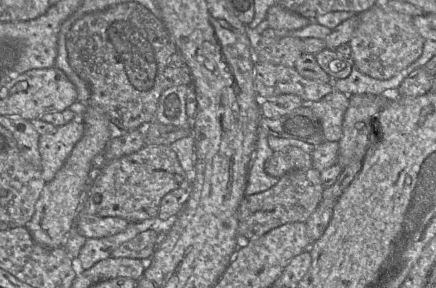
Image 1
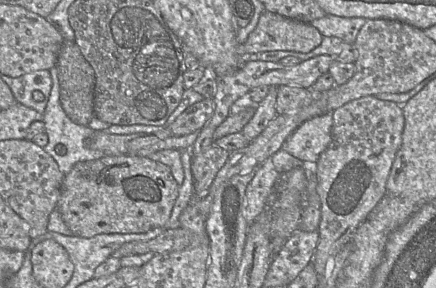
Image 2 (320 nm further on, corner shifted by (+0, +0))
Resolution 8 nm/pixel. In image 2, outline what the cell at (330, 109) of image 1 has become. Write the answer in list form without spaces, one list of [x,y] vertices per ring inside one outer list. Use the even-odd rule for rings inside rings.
[[[332,112],[313,117],[301,124],[282,148],[301,160],[311,173],[320,154],[331,142],[332,125]]]

